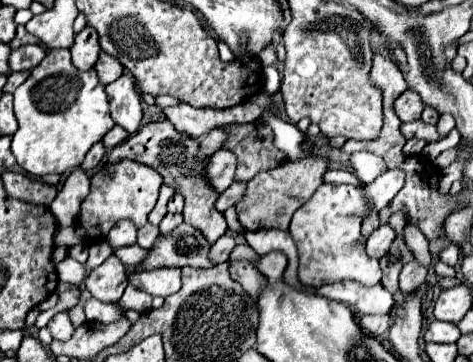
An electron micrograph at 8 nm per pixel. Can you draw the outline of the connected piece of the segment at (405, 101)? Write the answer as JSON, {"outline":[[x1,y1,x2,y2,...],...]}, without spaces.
{"outline":[[404,91,396,101,394,101,394,111,400,117,402,123,416,121,420,119,424,111,424,103,416,91]]}

